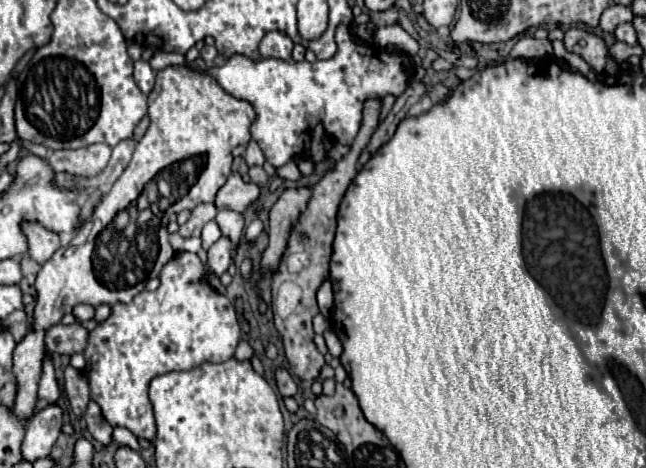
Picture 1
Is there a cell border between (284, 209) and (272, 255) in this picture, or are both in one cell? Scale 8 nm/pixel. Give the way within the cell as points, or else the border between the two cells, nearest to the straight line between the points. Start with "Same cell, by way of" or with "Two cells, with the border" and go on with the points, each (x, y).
Same cell, by way of (281, 232)

